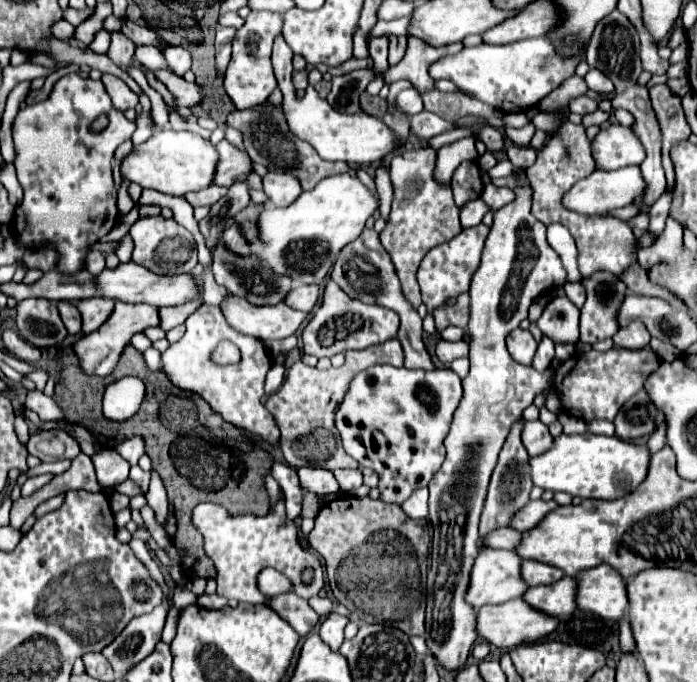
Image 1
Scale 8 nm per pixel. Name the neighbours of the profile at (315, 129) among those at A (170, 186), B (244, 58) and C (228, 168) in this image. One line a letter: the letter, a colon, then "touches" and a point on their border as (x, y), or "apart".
A: apart
B: touches (271, 62)
C: apart

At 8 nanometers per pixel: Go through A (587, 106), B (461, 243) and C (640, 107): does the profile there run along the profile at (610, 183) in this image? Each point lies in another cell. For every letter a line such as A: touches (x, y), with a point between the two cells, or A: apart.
A: apart
B: apart
C: touches (643, 181)

